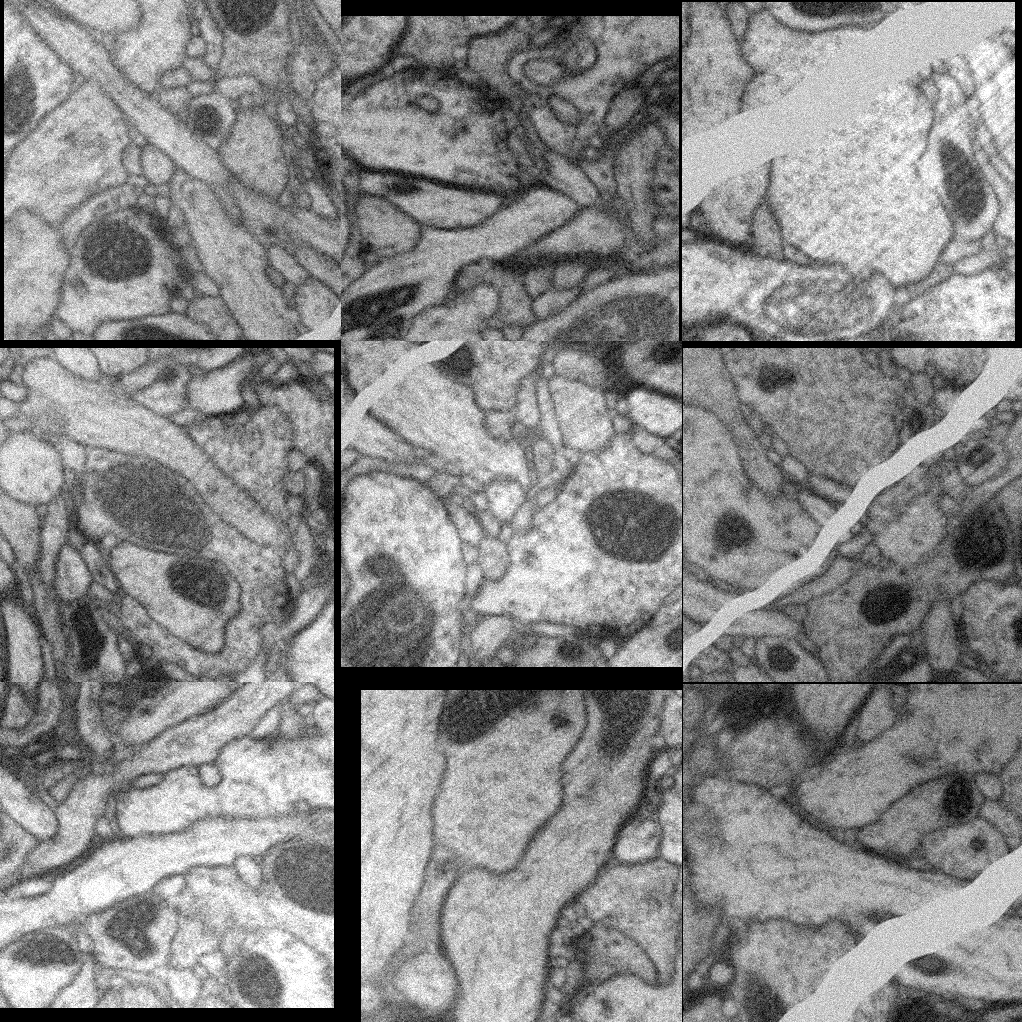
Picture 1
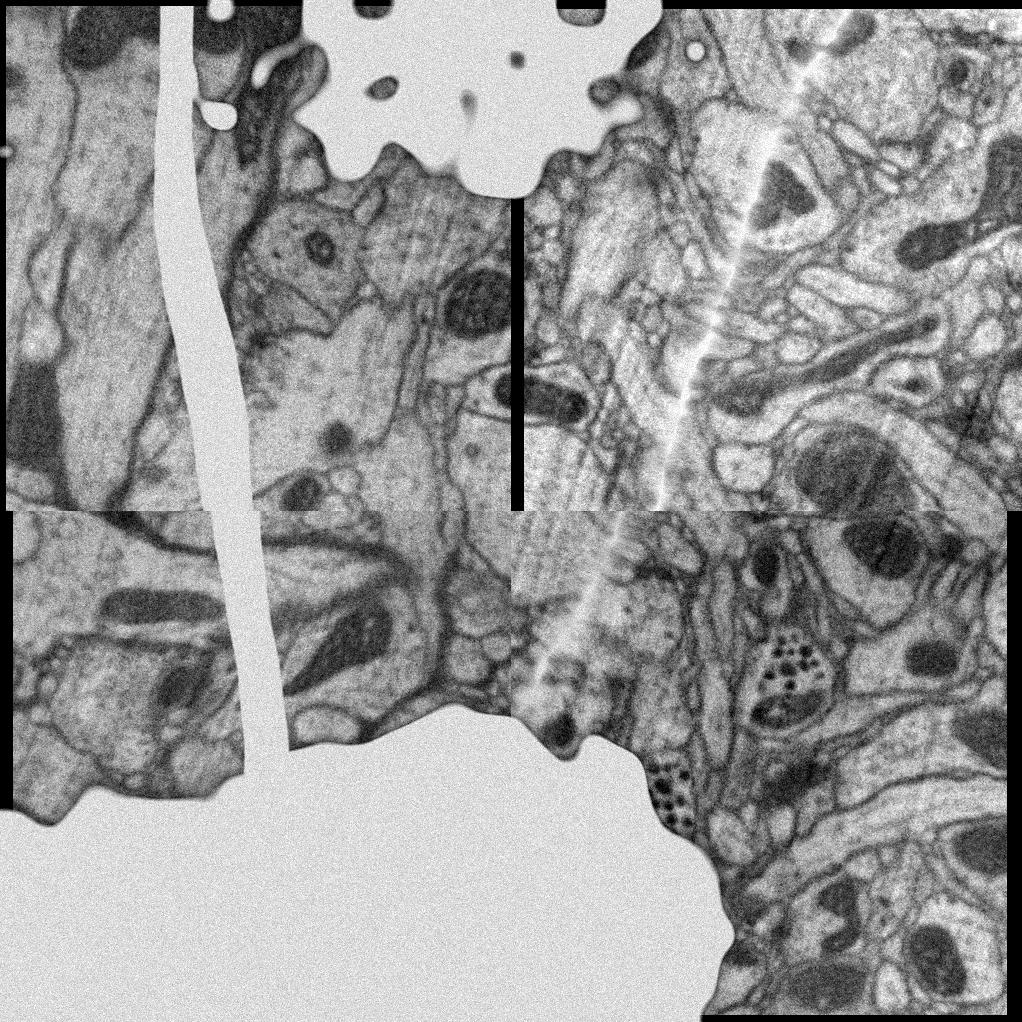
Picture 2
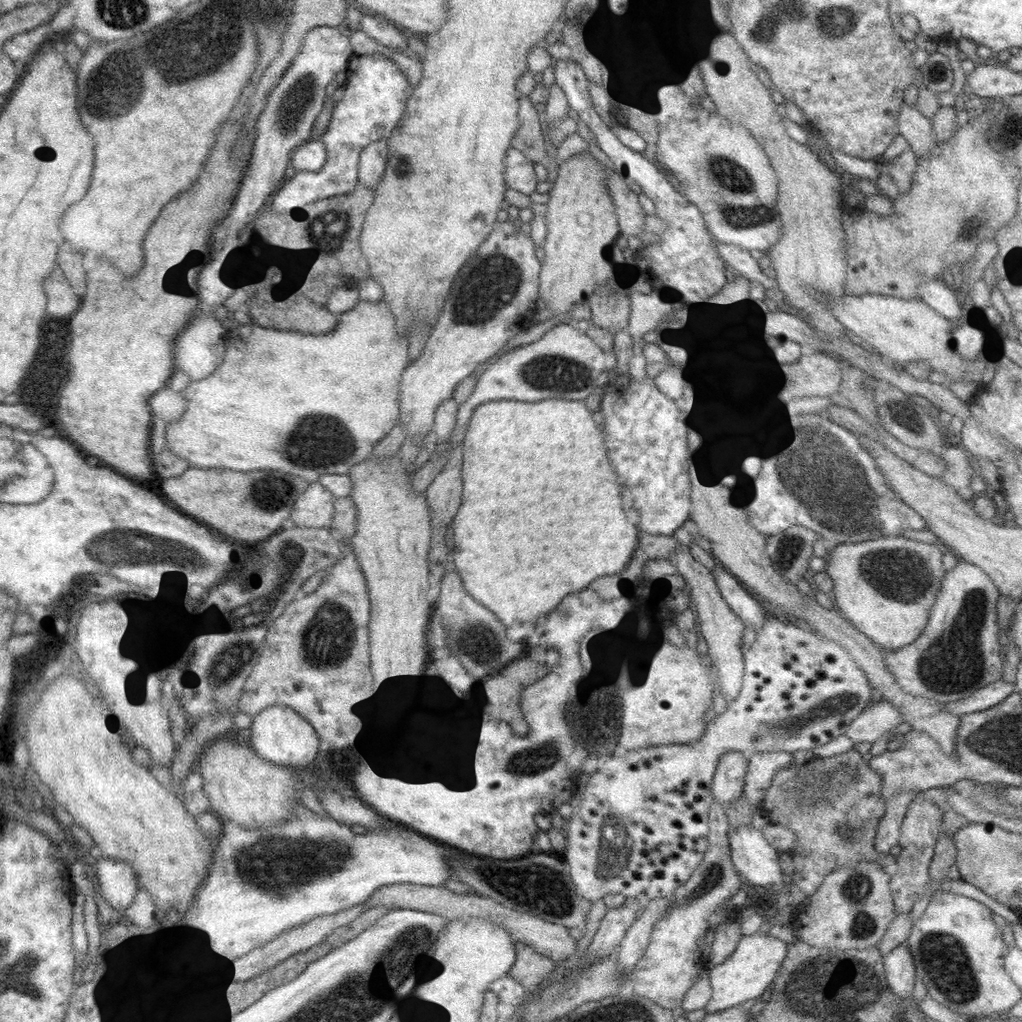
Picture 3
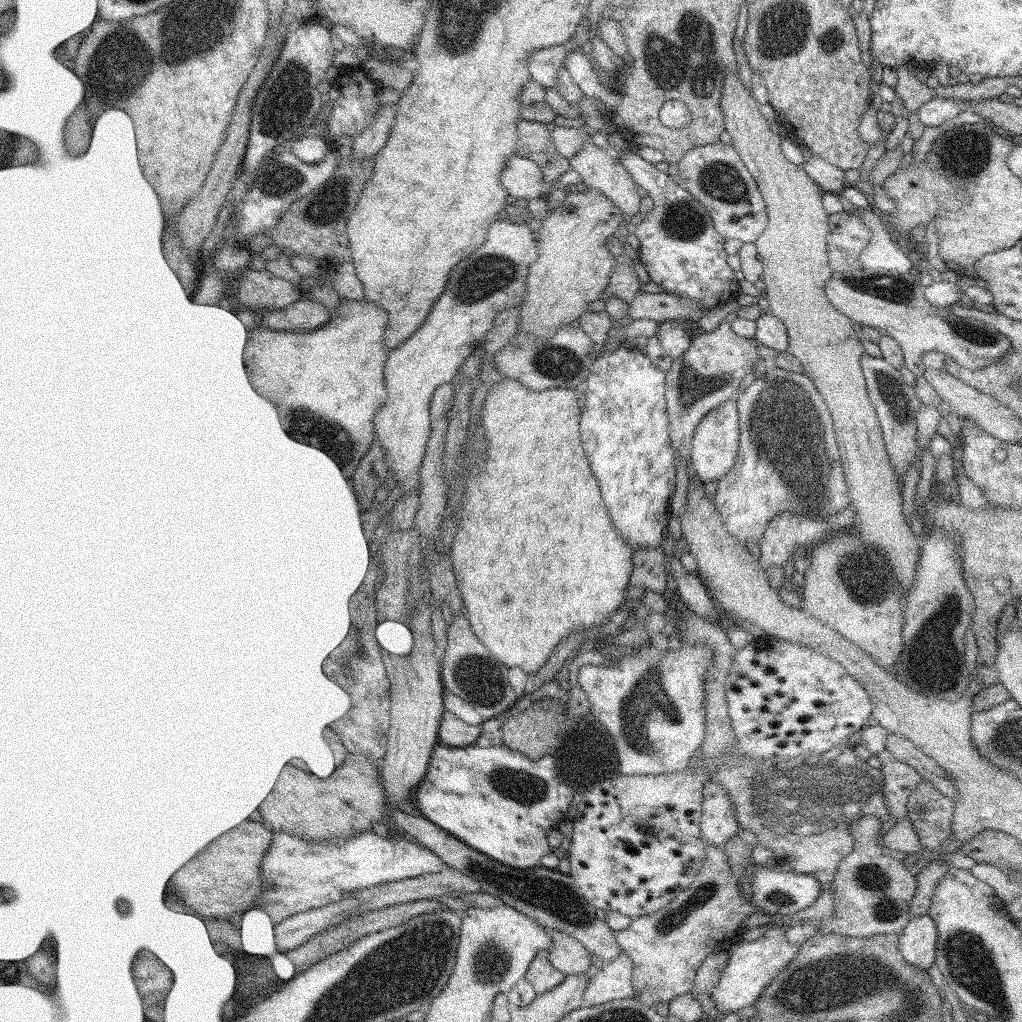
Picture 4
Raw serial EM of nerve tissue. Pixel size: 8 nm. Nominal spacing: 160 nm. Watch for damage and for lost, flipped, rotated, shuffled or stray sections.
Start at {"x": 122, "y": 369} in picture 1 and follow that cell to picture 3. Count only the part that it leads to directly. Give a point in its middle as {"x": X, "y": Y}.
{"x": 738, "y": 259}

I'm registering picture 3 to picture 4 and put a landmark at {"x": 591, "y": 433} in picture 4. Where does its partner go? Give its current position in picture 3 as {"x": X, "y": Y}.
{"x": 600, "y": 443}

